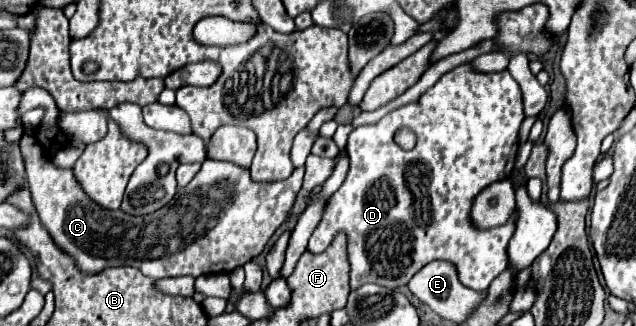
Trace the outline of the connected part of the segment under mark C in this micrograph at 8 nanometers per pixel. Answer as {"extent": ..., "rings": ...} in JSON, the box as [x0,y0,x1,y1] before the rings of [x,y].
{"extent":[20,132,304,280],"rings":[[[24,132],[20,150],[40,222],[58,248],[66,252],[84,274],[98,274],[114,266],[136,266],[152,280],[226,274],[264,250],[270,236],[288,218],[304,176],[304,168],[296,168],[288,180],[256,184],[250,180],[248,170],[236,164],[206,160],[192,182],[178,188],[176,196],[154,212],[154,216],[130,216],[122,210],[106,210],[92,202],[78,186],[72,170],[56,168],[50,162],[32,132]]]}

